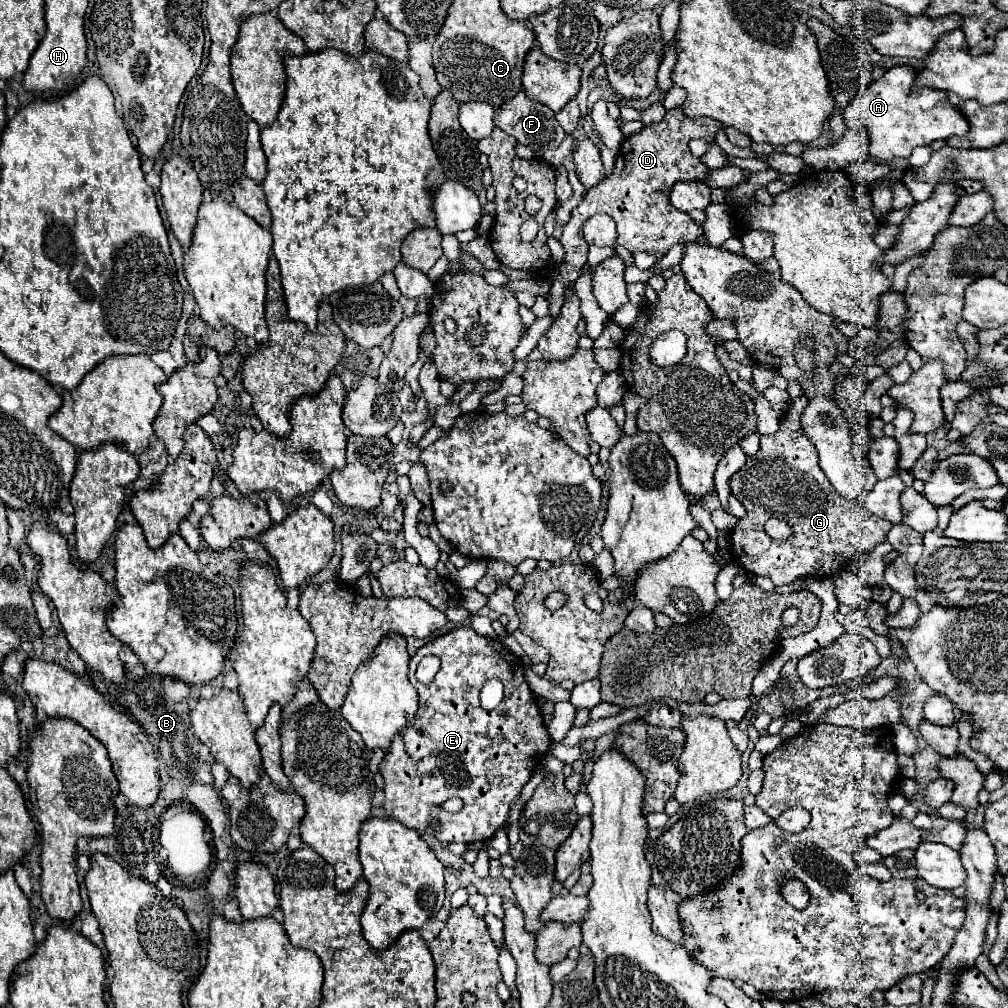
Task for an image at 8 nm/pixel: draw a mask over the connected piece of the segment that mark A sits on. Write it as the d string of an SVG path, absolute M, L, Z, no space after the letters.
M896 65L884 73L882 79L870 87L858 91L842 117L848 127L864 125L870 135L870 155L882 163L890 163L894 157L910 157L918 145L930 145L936 139L948 139L952 135L964 135L970 129L968 117L948 101L948 93L940 93L928 87L912 91L918 71L908 65Z

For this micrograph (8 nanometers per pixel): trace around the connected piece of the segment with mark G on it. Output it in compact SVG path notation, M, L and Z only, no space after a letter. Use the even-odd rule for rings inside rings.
M804 395L790 401L790 409L780 421L780 429L774 435L762 435L760 451L754 457L748 457L746 467L732 477L732 495L742 501L748 511L734 527L730 547L732 559L752 575L772 577L776 587L790 585L808 575L830 577L846 567L850 557L884 543L892 529L890 521L868 513L862 499L848 501L832 489L832 483L818 465L814 445L804 437L800 427L800 413L806 405L808 399ZM770 517L784 519L792 525L794 537L790 539L790 545L772 541L764 533L764 523Z

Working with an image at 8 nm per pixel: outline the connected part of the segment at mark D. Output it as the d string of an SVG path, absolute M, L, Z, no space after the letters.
M678 107L666 111L660 123L652 123L644 127L640 133L634 133L622 143L620 153L616 155L614 173L608 175L600 187L590 189L580 205L572 211L568 225L564 225L562 245L566 249L566 263L558 267L560 283L550 285L550 315L558 315L564 303L564 289L572 285L586 263L588 243L582 235L582 225L596 213L608 213L616 221L618 243L626 247L630 253L646 251L656 259L662 259L674 243L696 241L702 235L702 227L690 219L688 213L678 211L670 203L670 191L680 181L704 181L710 175L710 169L702 159L690 153L690 139L700 137L708 143L716 141L716 133L726 131L720 121L712 119L690 119Z

